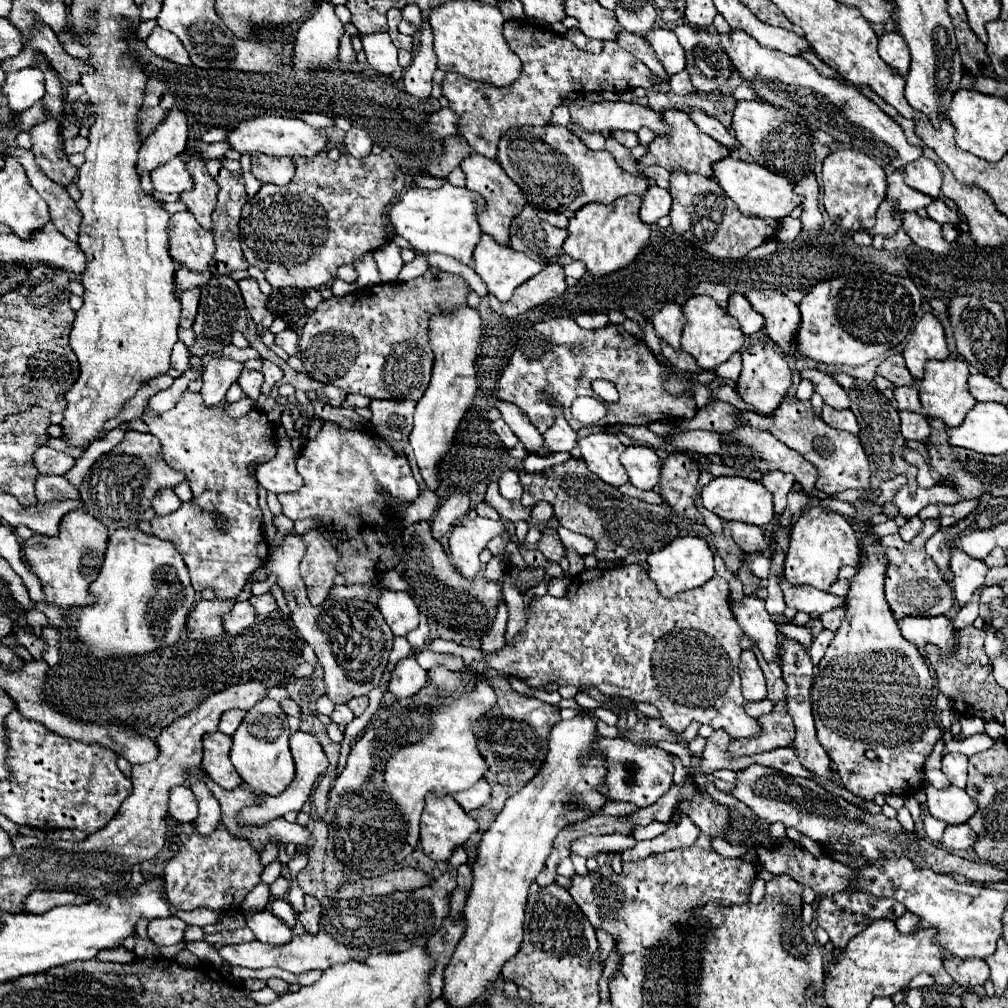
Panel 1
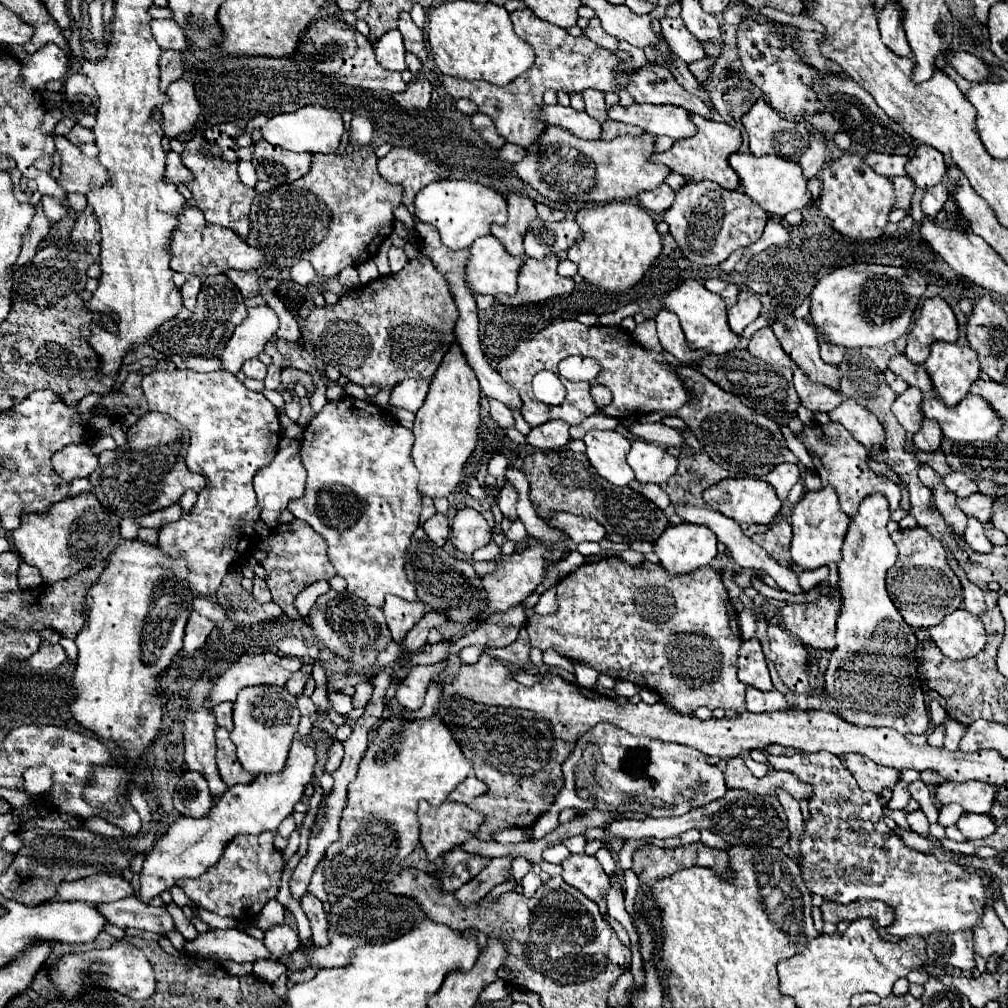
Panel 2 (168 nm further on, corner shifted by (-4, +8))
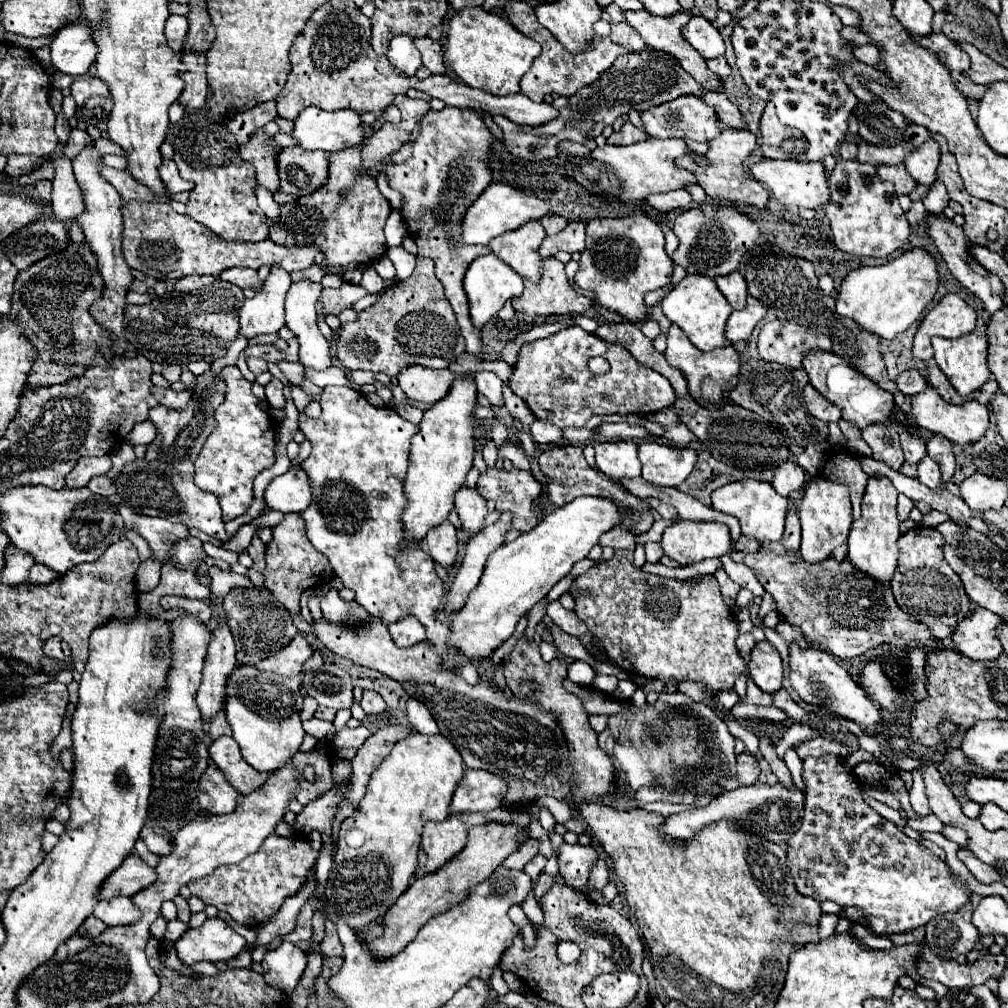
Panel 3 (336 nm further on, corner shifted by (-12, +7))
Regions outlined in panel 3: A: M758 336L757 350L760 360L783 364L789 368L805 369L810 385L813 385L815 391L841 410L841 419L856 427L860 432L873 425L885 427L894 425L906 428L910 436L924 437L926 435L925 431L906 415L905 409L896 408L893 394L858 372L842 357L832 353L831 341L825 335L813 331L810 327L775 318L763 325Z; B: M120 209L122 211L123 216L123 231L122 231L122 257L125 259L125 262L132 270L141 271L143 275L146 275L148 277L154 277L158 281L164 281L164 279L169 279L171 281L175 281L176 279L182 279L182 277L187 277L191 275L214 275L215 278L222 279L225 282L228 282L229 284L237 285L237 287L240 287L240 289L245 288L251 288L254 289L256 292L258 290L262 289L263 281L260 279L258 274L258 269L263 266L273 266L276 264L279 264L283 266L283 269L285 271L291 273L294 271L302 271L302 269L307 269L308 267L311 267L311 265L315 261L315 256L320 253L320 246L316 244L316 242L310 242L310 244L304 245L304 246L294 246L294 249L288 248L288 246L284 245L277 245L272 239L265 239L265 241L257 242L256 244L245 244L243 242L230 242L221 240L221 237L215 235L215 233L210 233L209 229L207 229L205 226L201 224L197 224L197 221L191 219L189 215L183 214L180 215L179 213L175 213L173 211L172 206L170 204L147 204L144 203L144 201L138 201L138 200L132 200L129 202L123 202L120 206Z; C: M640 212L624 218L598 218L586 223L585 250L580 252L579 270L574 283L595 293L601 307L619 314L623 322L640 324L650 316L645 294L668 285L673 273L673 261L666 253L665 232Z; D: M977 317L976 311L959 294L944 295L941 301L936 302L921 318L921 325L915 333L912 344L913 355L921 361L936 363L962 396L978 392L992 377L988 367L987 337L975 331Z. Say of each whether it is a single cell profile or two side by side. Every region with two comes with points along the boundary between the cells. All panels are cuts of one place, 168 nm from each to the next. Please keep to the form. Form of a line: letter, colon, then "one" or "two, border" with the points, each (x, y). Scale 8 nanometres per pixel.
A: two, border (830, 352), (810, 351), (803, 358), (801, 362), (802, 367)
B: two, border (257, 270), (249, 267), (232, 266), (223, 270), (218, 277)
C: one
D: two, border (974, 331), (966, 332), (956, 338), (934, 336), (931, 339), (933, 360)

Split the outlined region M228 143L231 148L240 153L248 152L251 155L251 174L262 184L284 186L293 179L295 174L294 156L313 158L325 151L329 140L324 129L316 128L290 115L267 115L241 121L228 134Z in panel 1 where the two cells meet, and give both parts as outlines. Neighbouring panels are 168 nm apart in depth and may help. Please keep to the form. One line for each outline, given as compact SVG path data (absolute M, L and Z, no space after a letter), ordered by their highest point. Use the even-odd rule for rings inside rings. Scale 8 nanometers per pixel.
M267 115L241 121L235 129L228 134L228 143L231 148L240 153L262 153L273 156L313 158L325 151L329 140L324 129L316 128L290 115Z
M255 153L250 159L251 174L262 184L284 186L295 174L295 163L291 157Z

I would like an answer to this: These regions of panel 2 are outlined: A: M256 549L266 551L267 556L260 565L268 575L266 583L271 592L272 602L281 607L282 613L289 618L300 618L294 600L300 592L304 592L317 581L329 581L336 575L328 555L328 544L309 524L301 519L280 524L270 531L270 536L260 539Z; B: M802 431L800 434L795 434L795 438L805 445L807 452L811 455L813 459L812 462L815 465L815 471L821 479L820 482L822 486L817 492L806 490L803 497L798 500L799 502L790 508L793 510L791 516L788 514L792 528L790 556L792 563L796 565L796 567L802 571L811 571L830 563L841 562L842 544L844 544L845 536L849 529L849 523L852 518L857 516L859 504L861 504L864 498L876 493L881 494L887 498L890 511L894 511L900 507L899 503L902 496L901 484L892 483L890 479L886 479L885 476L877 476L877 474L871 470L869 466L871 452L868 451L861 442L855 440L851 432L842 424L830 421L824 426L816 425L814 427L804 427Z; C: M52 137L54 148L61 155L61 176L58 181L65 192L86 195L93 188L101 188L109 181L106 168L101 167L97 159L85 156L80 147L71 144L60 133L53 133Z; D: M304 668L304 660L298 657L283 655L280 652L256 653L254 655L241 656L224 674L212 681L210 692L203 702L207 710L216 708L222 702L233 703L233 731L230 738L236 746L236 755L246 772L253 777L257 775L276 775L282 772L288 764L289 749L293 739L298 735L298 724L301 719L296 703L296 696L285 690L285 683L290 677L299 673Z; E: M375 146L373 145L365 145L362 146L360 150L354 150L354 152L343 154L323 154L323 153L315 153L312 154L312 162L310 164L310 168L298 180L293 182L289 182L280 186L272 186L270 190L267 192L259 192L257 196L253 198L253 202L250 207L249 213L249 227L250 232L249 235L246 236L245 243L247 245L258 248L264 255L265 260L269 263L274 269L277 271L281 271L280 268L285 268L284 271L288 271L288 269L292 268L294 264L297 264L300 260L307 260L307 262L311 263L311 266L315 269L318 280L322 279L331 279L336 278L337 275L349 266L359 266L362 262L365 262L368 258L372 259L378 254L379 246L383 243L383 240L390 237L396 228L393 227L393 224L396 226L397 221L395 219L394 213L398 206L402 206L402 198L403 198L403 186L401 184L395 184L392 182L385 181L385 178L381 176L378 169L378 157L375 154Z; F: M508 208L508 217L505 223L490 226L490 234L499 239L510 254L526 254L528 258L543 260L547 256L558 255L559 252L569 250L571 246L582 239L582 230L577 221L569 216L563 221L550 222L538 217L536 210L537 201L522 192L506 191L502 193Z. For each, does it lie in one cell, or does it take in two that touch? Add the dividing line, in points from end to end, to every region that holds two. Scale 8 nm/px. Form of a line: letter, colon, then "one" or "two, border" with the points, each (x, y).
A: one
B: two, border (821, 486), (830, 486), (833, 489), (838, 499), (838, 504), (851, 519)
C: one
D: two, border (283, 687), (266, 684), (247, 686), (236, 695), (233, 703)
E: one
F: two, border (537, 217), (528, 224), (524, 232), (524, 252)

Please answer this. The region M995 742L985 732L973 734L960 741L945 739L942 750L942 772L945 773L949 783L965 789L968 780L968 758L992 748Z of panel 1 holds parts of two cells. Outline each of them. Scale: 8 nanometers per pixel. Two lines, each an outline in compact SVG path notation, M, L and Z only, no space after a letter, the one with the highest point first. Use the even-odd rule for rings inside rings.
M985 732L983 734L973 734L973 736L966 737L965 740L960 741L948 738L944 740L942 755L959 752L970 758L979 752L992 748L995 742Z
M959 752L943 755L942 772L952 786L965 789L968 780L968 757Z

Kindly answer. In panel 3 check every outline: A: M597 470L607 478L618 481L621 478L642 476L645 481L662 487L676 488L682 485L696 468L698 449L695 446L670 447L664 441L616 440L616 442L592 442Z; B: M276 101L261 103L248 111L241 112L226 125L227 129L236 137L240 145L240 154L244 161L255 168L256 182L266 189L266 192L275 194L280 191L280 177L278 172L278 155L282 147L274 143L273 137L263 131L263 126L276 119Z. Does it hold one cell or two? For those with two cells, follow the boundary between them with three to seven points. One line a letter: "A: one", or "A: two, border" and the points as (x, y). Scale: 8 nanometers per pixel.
A: two, border (638, 442), (637, 458), (641, 463), (641, 475)
B: two, border (261, 128), (256, 128), (248, 139), (240, 145)

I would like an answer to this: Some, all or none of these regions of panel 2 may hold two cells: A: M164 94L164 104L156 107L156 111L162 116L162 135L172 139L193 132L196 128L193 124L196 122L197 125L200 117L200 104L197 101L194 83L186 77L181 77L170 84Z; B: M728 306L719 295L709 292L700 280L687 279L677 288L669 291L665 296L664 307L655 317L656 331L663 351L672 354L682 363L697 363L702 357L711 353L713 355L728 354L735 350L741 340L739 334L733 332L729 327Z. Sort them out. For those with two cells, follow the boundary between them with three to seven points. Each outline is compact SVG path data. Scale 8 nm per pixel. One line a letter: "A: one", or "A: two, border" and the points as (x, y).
A: one
B: two, border (664, 307), (677, 317), (686, 343), (692, 349), (706, 350), (708, 352)

